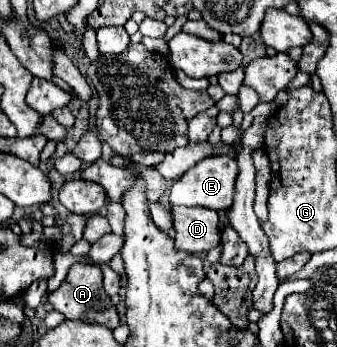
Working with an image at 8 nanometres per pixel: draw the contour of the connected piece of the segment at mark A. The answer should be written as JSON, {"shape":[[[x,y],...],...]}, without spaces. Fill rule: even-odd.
{"shape":[[[75,263],[69,269],[61,287],[47,295],[47,303],[51,303],[55,311],[65,315],[65,319],[79,319],[85,323],[97,323],[97,325],[105,325],[109,329],[115,329],[119,325],[119,313],[117,313],[115,305],[111,303],[109,295],[103,291],[103,273],[95,265]]]}

